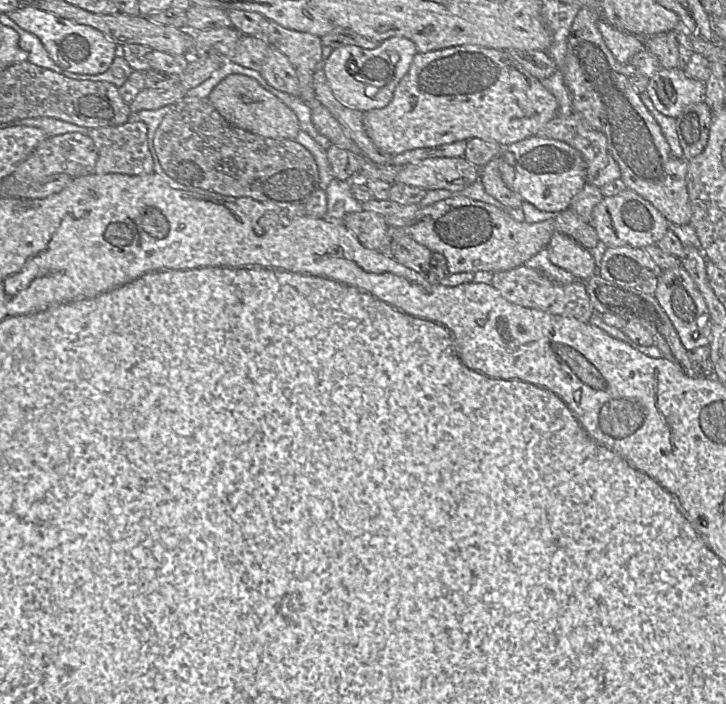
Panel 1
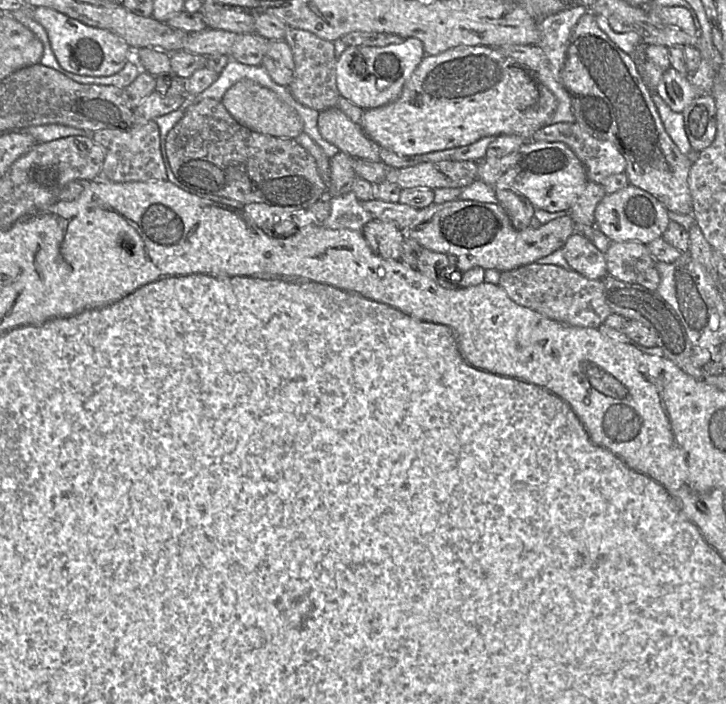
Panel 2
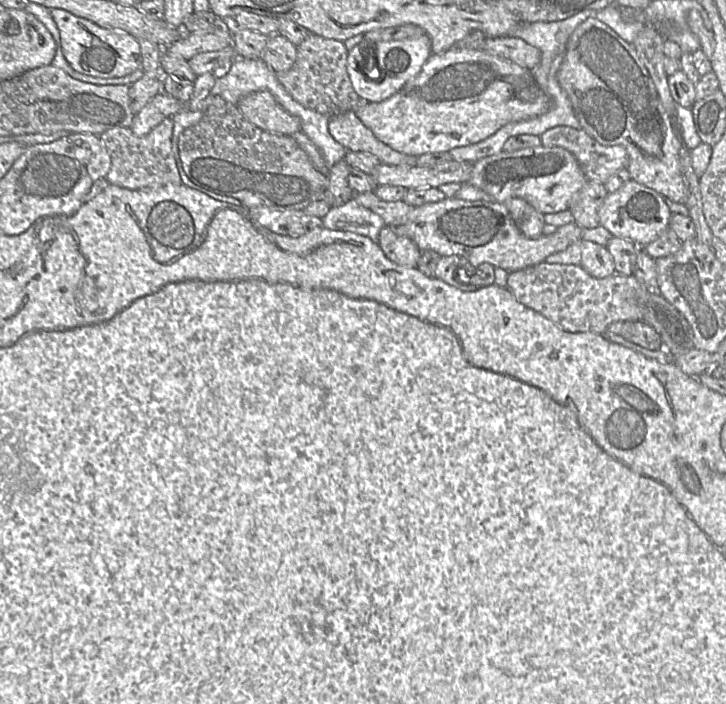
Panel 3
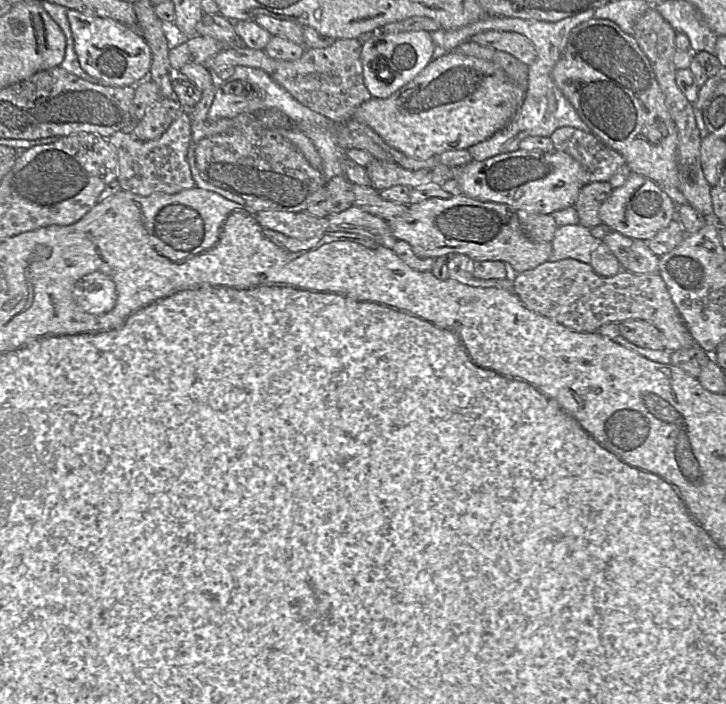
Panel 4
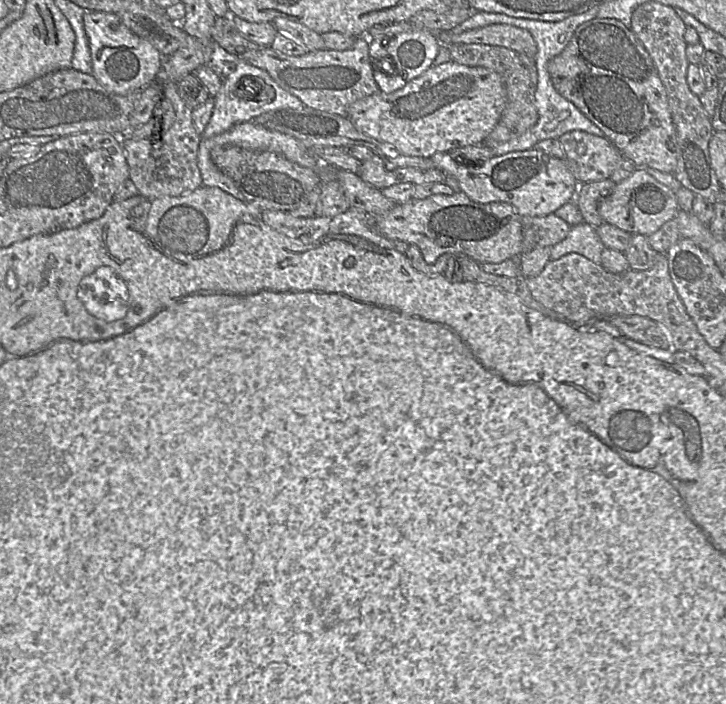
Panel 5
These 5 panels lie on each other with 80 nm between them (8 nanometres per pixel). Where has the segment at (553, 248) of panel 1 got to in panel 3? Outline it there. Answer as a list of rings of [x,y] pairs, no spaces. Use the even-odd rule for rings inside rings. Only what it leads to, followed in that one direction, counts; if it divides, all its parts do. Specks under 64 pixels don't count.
[[[581,240],[580,266],[595,278],[604,278],[615,273],[613,257],[606,246],[589,240]]]

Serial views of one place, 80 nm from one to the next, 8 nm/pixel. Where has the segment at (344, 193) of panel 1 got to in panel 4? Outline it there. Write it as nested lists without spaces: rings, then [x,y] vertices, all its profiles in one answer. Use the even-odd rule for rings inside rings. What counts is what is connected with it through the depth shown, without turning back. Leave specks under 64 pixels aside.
[[[352,205],[343,212],[328,216],[328,230],[346,232],[371,238],[381,246],[392,249],[397,239],[384,219]]]

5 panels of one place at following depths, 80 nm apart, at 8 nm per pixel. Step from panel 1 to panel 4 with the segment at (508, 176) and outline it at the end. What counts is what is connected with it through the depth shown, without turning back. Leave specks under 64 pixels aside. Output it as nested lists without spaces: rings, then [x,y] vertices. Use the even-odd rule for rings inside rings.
[[[523,150],[495,155],[483,161],[472,161],[463,166],[455,166],[454,178],[462,188],[462,194],[479,201],[505,203],[513,210],[525,210],[537,214],[552,214],[573,206],[579,191],[584,186],[584,171],[569,154],[558,150]]]

